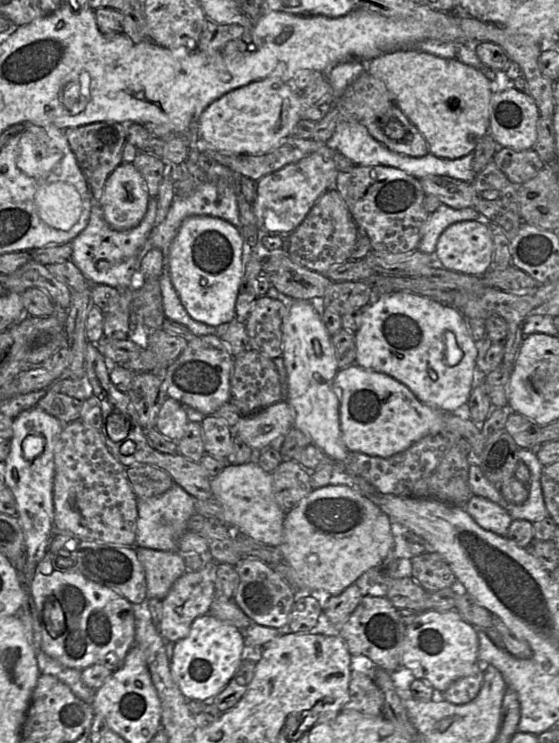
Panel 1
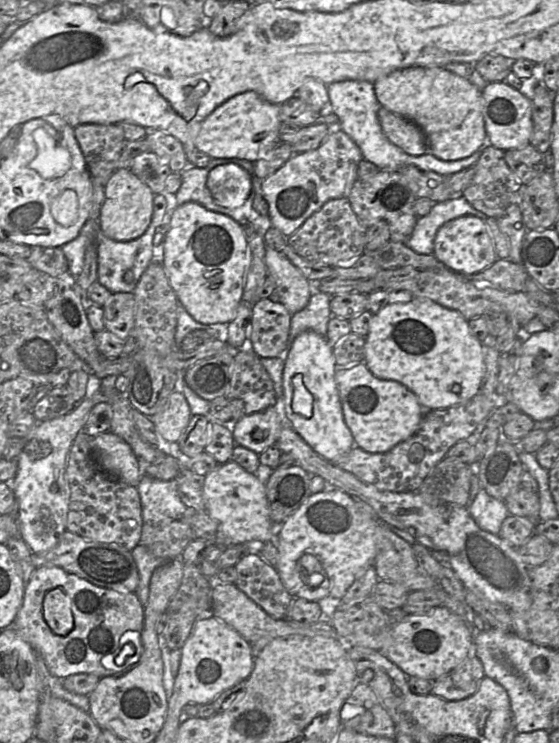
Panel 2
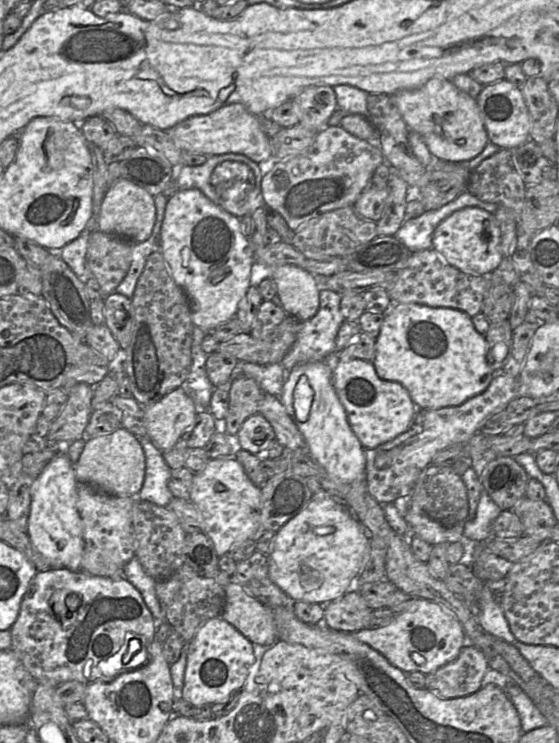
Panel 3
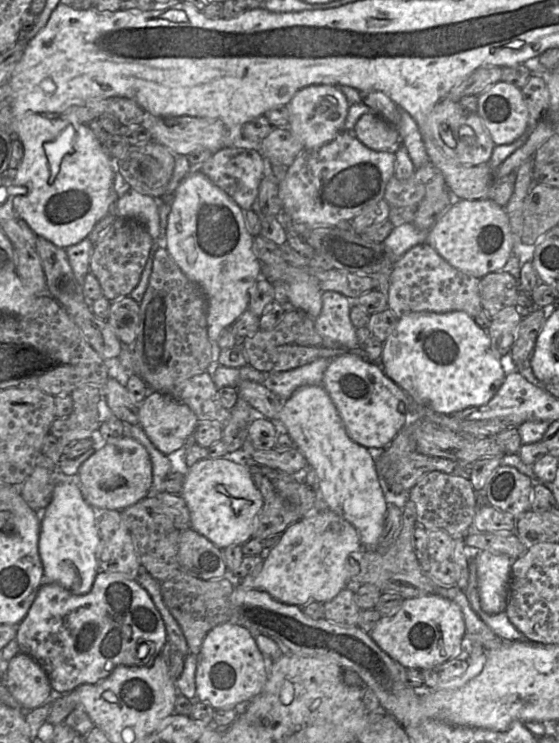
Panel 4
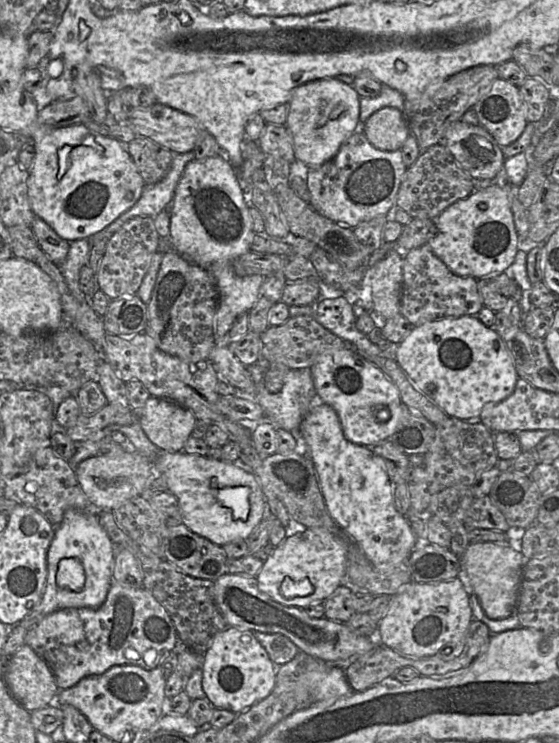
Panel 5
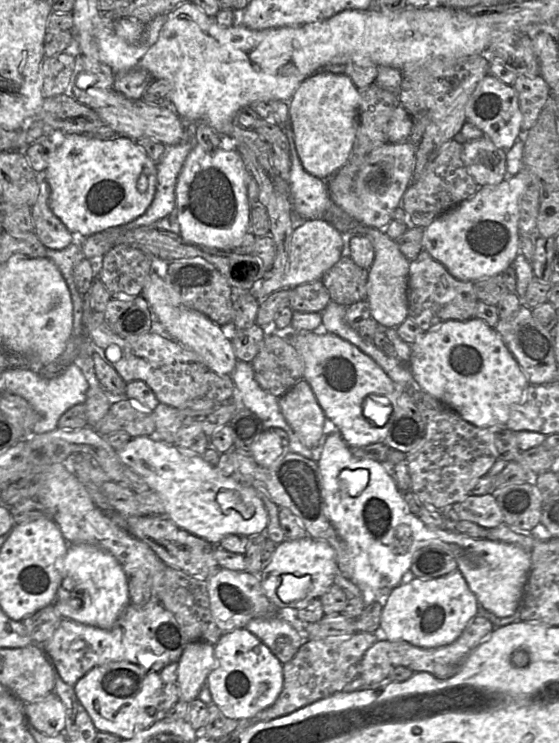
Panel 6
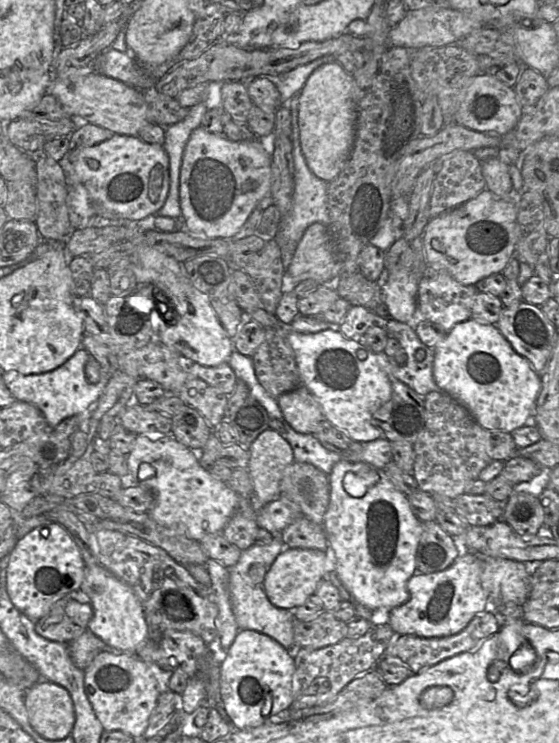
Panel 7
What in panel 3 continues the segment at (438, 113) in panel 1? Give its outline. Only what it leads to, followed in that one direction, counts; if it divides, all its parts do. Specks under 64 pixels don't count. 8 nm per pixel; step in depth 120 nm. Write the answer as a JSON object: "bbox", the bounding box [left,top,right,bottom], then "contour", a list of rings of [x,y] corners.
{"bbox":[391,77,489,160],"contour":[[[433,77],[418,88],[400,90],[391,96],[409,129],[422,137],[436,160],[471,160],[489,142],[477,100],[458,89],[450,79]]]}

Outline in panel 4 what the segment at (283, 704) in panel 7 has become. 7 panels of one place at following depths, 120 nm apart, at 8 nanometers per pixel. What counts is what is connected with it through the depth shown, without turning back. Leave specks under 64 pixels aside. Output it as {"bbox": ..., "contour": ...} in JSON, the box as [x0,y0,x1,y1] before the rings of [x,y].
{"bbox":[195,622,267,710],"contour":[[[225,622],[212,628],[205,636],[195,673],[196,700],[209,703],[215,710],[234,708],[238,703],[250,701],[257,696],[267,682],[267,671],[255,637],[235,622]]]}

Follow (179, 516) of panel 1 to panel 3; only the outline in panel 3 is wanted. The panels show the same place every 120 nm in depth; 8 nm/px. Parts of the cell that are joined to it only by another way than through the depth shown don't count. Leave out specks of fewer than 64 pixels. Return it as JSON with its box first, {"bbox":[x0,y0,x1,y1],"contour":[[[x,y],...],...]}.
{"bbox":[137,436,174,507],"contour":[[[148,436],[138,437],[145,453],[145,479],[137,497],[156,505],[166,507],[174,498],[168,482],[172,470],[163,458],[163,452],[156,448]]]}

